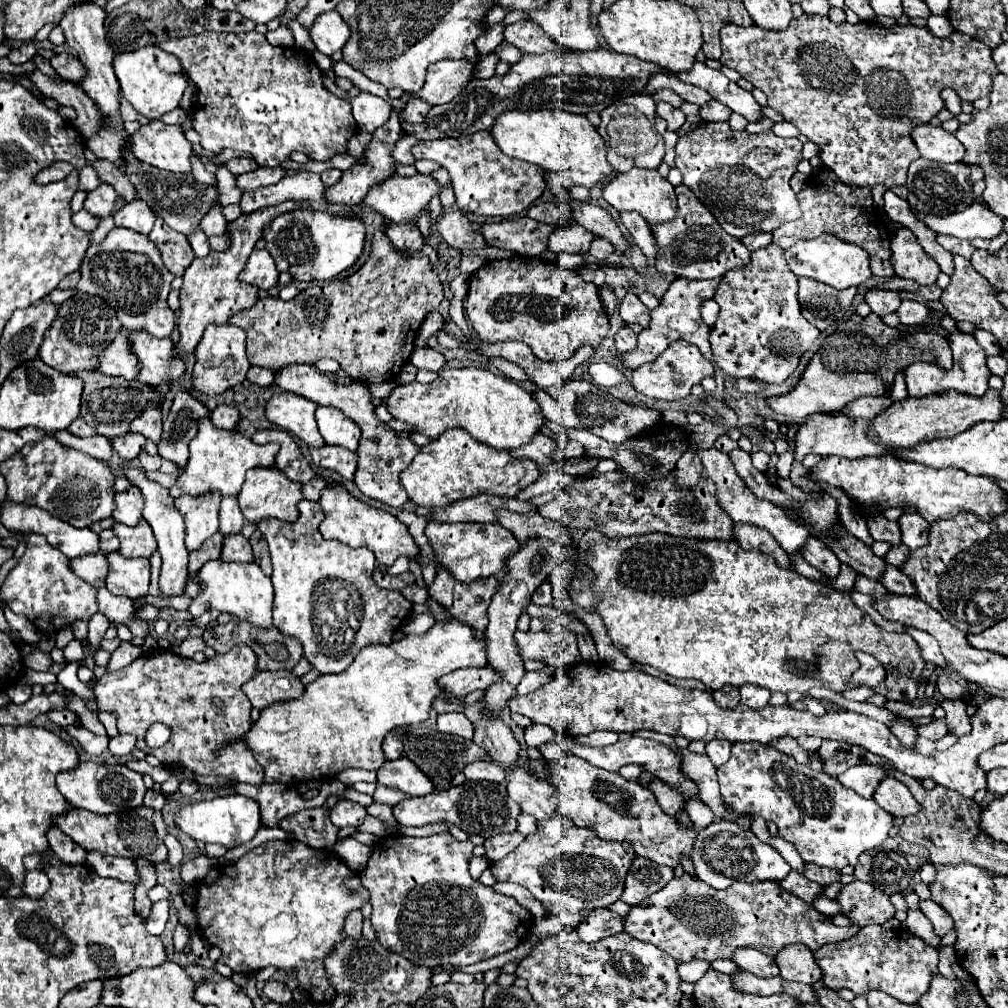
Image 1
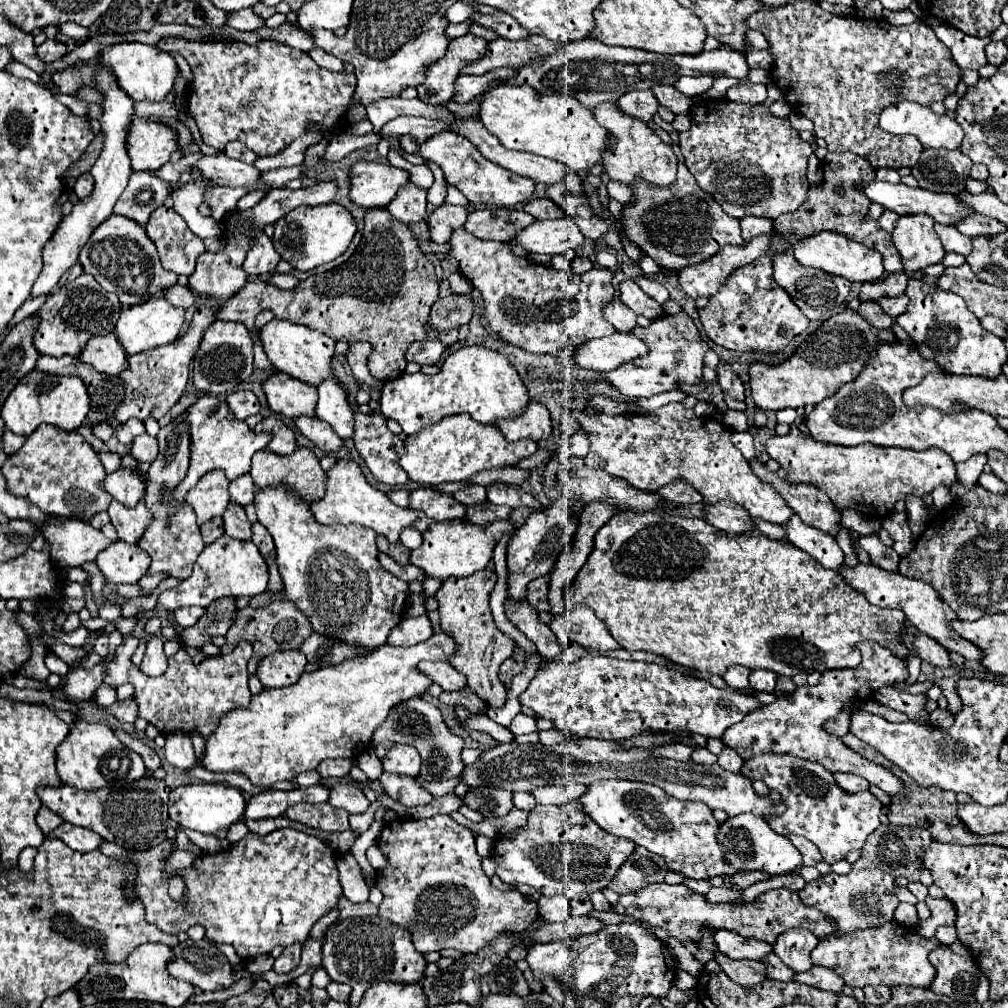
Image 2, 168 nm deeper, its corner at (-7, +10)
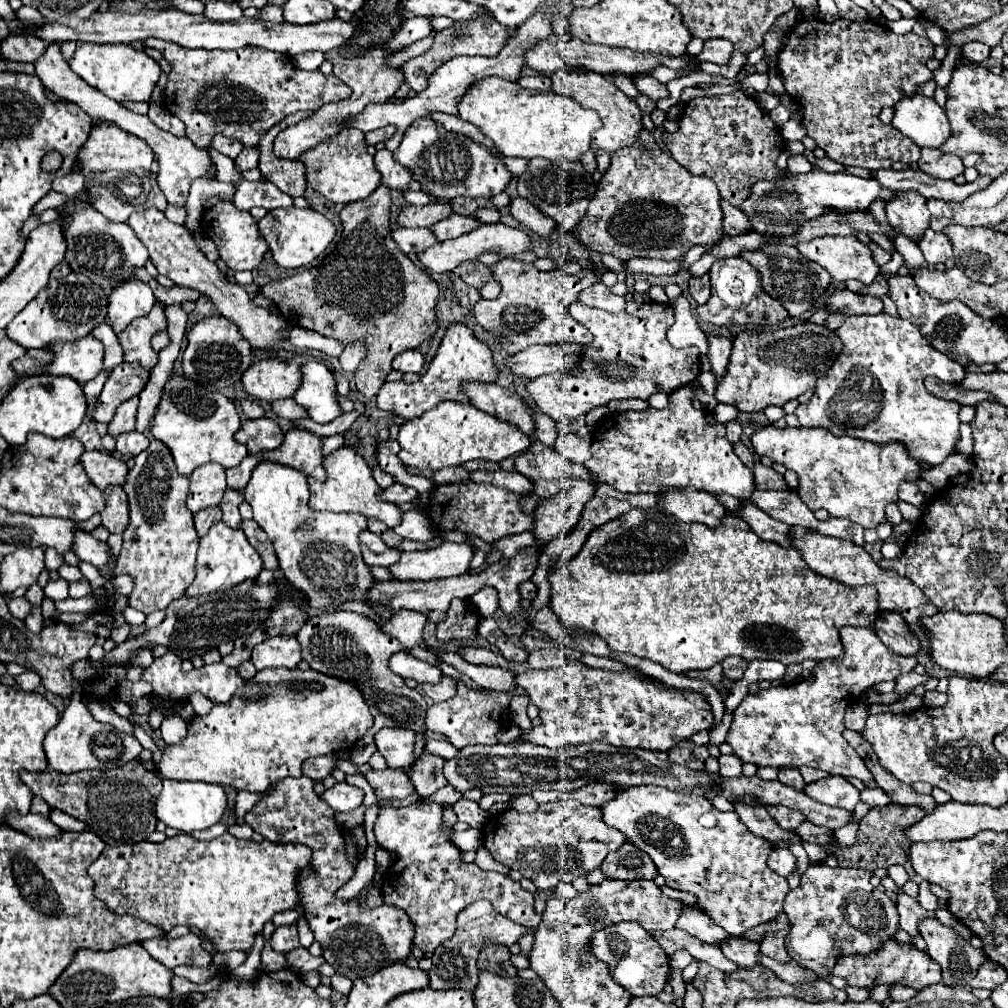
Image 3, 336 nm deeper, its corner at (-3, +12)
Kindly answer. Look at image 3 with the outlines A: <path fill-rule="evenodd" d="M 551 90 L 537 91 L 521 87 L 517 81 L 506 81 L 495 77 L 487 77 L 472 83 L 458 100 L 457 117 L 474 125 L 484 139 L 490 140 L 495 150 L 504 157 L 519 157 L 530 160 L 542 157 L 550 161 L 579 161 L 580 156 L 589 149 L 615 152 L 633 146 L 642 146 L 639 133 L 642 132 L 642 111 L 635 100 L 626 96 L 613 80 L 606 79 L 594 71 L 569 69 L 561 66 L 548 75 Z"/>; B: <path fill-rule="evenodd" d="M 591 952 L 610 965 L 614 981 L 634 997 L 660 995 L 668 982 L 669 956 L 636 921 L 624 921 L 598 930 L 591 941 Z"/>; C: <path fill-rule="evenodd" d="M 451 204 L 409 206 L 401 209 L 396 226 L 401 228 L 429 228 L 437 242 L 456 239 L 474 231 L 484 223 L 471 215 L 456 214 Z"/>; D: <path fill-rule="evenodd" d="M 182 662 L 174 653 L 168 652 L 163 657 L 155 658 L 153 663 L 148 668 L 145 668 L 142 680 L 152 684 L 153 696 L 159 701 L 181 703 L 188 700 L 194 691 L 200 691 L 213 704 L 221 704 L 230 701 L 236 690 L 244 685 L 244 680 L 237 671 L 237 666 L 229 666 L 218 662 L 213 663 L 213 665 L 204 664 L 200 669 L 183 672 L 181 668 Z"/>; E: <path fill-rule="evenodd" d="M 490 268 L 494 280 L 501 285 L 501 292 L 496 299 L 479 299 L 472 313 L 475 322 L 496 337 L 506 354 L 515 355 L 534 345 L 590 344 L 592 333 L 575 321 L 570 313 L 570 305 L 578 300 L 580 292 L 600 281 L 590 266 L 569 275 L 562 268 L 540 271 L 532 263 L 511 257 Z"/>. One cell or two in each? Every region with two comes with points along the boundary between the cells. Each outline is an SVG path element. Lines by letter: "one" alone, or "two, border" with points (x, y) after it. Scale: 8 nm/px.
A: two, border (551, 90), (573, 98), (597, 114), (600, 125), (591, 134), (592, 147)
B: one
C: two, border (452, 211), (449, 216), (435, 221), (429, 228)
D: one
E: one

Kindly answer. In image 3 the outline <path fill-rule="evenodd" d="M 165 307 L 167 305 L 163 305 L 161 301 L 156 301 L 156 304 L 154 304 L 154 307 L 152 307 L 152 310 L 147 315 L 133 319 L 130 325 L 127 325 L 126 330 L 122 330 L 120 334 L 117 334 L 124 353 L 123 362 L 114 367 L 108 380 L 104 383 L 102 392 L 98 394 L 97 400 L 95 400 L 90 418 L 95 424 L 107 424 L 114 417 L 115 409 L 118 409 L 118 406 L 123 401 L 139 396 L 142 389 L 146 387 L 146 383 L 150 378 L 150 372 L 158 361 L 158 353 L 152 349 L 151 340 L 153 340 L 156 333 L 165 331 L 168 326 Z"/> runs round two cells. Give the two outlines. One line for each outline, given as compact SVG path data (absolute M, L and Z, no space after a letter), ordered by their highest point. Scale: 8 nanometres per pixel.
M156 301L147 315L133 319L126 330L117 334L124 353L123 362L126 364L137 362L148 374L154 369L158 361L158 353L152 349L151 340L156 333L165 331L168 326L165 307L167 305Z
M122 362L114 367L95 400L90 420L95 424L107 424L123 401L139 396L149 378L150 374L137 362Z

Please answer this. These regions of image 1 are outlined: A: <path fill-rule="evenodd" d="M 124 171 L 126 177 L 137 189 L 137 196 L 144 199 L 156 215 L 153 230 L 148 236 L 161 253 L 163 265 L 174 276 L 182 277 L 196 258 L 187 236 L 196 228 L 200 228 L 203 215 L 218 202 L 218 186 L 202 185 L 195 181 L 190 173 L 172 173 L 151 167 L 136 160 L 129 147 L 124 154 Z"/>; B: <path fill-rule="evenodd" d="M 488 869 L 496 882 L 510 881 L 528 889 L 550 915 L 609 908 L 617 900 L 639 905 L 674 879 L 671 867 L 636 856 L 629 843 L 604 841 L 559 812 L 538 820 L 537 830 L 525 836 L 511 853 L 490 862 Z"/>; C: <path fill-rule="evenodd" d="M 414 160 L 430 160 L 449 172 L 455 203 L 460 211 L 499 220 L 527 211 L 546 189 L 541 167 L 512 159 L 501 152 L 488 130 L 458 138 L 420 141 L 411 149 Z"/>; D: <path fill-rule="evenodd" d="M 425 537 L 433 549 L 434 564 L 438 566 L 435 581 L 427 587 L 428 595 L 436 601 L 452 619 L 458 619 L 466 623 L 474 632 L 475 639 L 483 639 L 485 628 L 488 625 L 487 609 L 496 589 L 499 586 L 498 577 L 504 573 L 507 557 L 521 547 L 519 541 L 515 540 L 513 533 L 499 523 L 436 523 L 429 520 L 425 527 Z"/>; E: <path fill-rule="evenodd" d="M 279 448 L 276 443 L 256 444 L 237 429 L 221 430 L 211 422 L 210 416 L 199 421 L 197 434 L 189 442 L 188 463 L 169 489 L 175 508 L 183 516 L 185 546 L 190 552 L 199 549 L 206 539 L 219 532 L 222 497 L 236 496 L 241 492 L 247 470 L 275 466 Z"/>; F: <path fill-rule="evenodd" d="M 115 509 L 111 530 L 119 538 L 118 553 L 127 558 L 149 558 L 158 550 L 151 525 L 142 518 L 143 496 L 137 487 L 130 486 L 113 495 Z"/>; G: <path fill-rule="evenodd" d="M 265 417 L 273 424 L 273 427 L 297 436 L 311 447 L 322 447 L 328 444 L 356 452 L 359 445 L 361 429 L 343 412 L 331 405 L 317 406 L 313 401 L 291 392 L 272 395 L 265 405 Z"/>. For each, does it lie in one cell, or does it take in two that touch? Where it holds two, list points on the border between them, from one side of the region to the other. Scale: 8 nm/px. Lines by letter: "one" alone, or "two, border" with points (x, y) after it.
A: two, border (156, 218), (160, 217), (173, 229), (182, 232), (186, 236)
B: two, border (635, 855), (624, 877), (620, 899)
C: one
D: two, border (438, 568), (443, 567), (455, 579), (465, 583), (479, 576), (496, 576)
E: two, border (222, 496), (218, 491), (209, 491), (201, 495), (182, 493), (174, 498)
F: two, border (141, 517), (136, 524), (130, 526), (123, 522), (114, 521)
G: two, border (318, 406), (314, 411), (314, 416), (318, 432), (325, 443)

